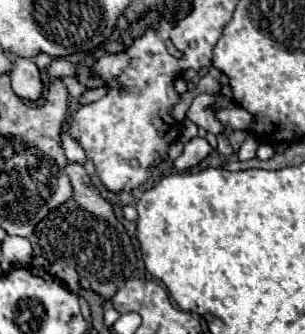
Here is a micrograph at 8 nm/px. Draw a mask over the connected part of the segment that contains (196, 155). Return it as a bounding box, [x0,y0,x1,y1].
[175,137,213,171]

